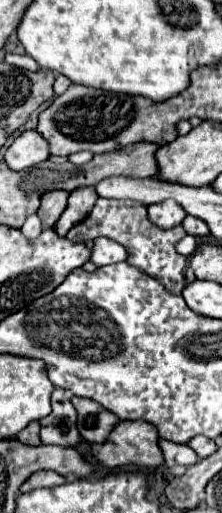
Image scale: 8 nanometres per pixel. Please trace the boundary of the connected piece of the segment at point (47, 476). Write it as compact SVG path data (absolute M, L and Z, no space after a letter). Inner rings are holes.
M39 471L39 473L33 473L23 485L21 485L21 493L27 493L31 489L37 489L37 487L55 487L55 485L61 485L65 481L63 475L55 473L55 471Z

